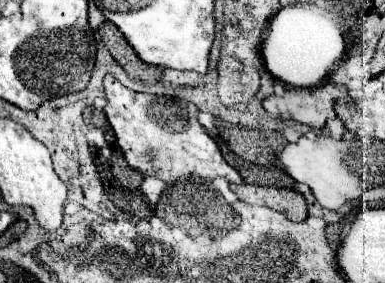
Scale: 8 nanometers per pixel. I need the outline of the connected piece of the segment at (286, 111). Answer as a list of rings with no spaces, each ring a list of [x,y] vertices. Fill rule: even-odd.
[[[326,83],[314,89],[288,89],[282,97],[270,95],[264,99],[264,109],[280,119],[292,119],[320,131],[328,119],[336,117],[336,101],[346,99],[344,85]]]

